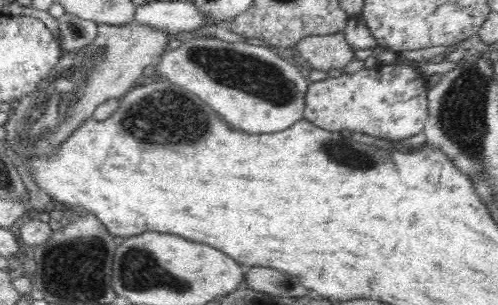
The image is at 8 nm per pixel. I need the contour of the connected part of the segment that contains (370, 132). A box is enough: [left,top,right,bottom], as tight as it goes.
[303,55,428,141]

